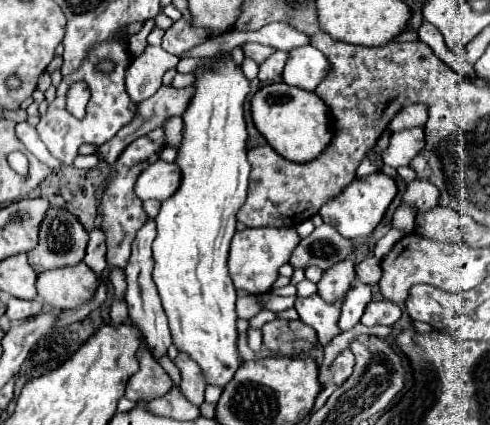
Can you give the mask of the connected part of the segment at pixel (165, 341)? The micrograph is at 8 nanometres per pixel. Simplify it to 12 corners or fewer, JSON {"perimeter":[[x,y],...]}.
{"perimeter":[[154,219],[136,233],[126,271],[128,317],[154,359],[172,343],[152,283]]}

